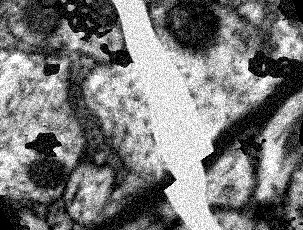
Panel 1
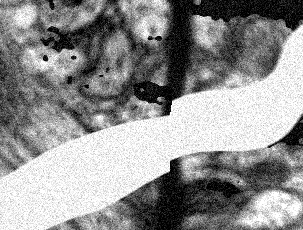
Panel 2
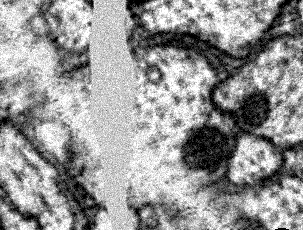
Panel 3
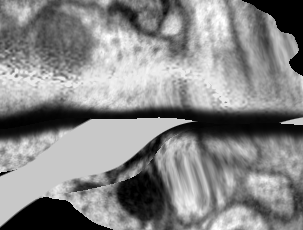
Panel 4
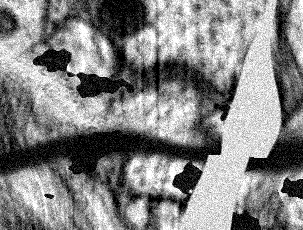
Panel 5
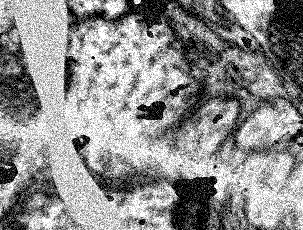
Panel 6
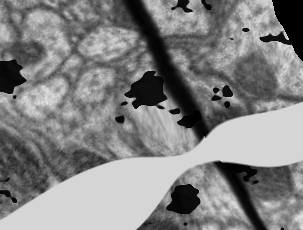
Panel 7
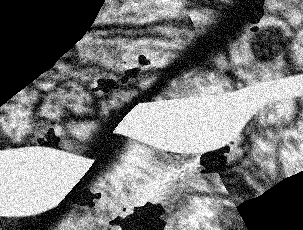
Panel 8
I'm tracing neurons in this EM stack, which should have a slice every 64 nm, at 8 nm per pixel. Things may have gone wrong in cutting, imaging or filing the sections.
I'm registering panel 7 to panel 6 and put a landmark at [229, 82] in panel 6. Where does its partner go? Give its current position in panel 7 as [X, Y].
[90, 124]

